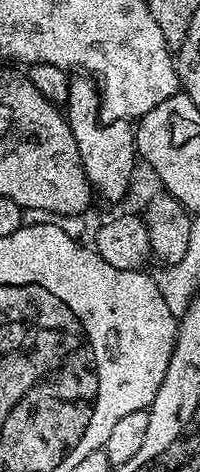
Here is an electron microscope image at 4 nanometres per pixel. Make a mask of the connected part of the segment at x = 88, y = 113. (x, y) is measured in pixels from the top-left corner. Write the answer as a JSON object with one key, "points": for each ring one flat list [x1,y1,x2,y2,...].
{"points":[[76,76,72,78,70,84,70,96,66,107,66,117,70,132,74,132,74,140,78,144,80,159,84,165,86,176,90,180,93,191,100,194,108,202,120,202,128,194,128,185,132,182,132,173,138,166,138,155,136,152,136,131,133,123,128,120,112,120,105,124,102,121,102,103,100,91,93,79,88,76]]}

